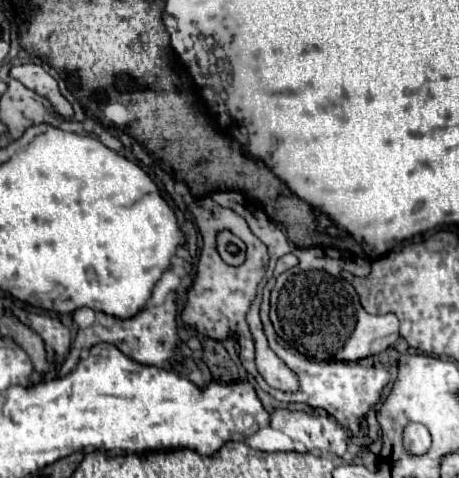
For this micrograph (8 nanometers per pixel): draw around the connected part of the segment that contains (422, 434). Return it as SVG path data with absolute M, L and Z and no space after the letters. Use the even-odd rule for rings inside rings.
M409 423L403 431L403 439L405 439L405 451L409 455L425 455L431 447L429 431L421 423Z

